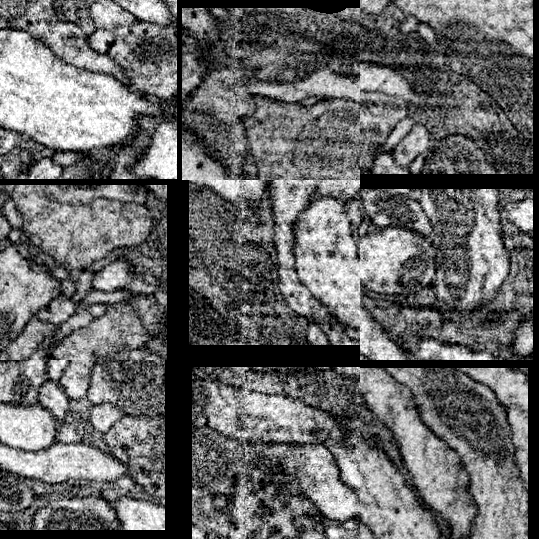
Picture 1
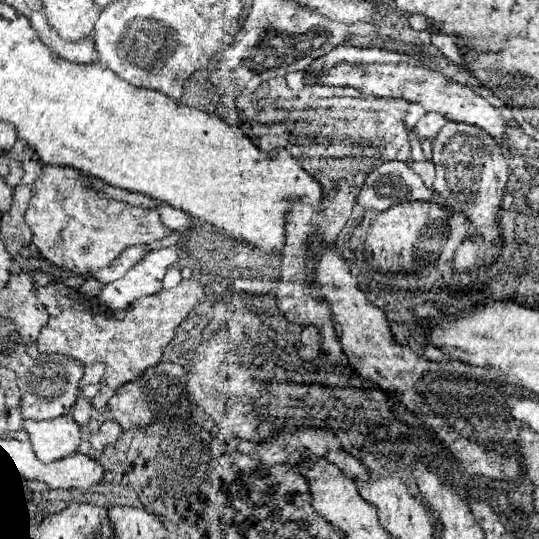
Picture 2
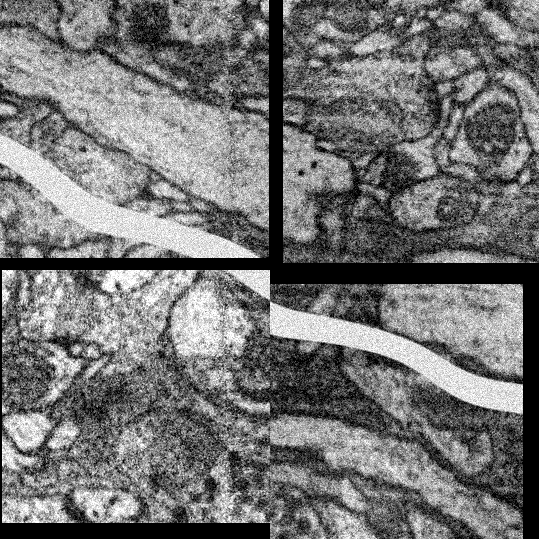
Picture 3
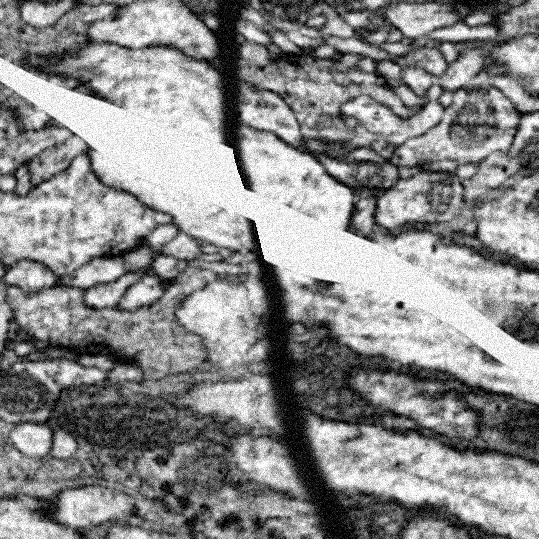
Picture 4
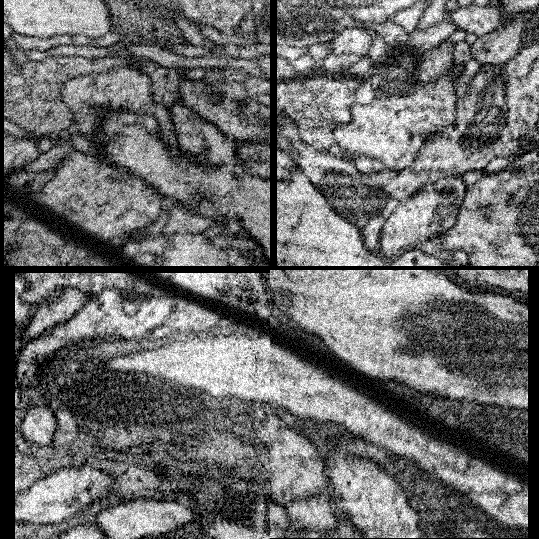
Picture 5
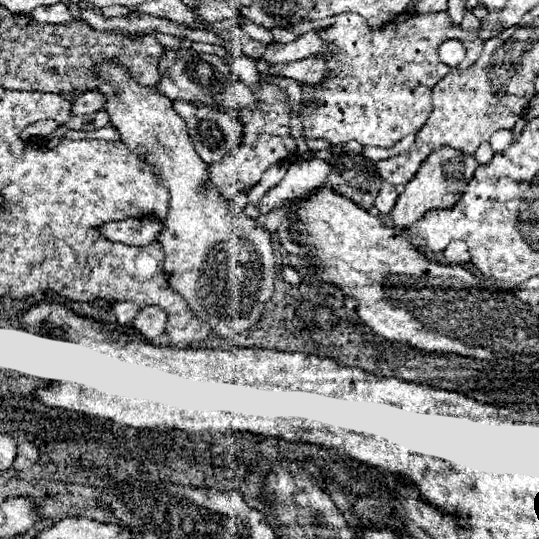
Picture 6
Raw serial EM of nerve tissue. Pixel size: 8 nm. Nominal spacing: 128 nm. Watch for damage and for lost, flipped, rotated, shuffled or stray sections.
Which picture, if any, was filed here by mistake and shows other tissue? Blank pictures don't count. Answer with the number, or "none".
none

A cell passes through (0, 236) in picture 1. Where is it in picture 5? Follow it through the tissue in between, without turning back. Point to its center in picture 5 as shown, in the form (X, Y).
(48, 160)

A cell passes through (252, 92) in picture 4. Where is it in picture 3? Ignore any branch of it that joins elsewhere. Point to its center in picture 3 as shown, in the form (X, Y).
(291, 110)

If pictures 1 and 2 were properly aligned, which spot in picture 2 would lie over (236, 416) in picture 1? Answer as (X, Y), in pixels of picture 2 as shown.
(213, 416)

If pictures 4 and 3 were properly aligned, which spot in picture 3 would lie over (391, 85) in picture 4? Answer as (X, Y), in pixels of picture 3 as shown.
(425, 73)

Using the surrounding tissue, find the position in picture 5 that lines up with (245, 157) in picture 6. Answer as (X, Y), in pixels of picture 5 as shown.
(241, 176)

